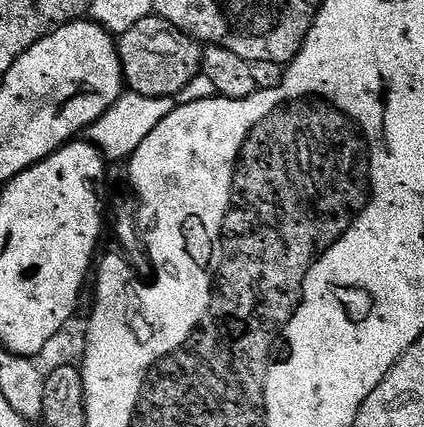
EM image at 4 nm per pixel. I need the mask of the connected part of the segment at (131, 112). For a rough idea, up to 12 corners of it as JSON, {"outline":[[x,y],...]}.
{"outline":[[202,73],[174,98],[122,95],[87,129],[109,162],[132,158],[175,107],[212,99]]}

